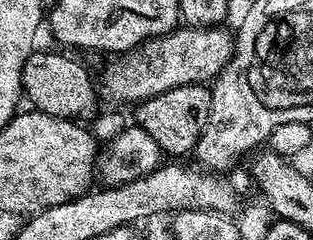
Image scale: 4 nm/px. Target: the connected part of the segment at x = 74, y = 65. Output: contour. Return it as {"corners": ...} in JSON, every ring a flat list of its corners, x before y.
{"corners":[[35,49,22,67,21,82,23,95,31,103,29,105,35,111,49,116,84,120,97,109,95,83,93,86,87,70,80,63,64,54]]}

